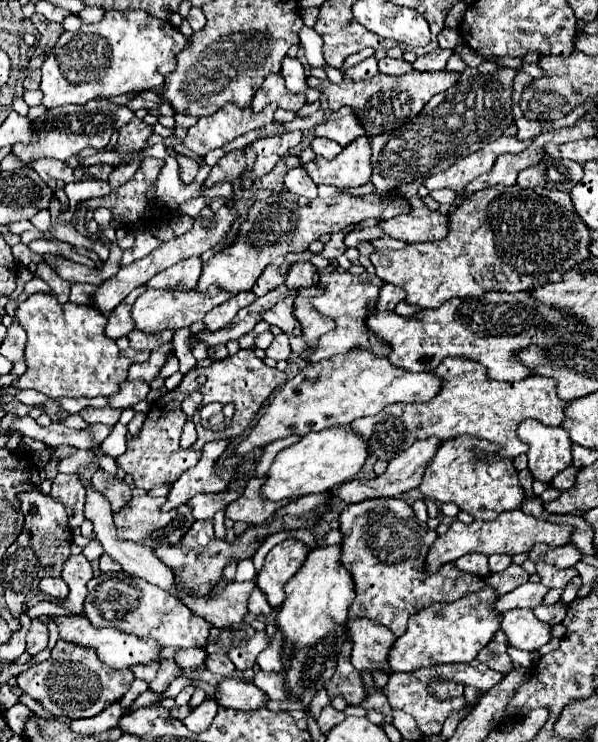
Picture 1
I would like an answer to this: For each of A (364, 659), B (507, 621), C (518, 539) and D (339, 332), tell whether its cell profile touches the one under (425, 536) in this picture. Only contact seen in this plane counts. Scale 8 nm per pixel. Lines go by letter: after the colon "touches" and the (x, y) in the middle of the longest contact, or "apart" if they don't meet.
A: touches (377, 622)
B: apart
C: touches (425, 559)
D: apart

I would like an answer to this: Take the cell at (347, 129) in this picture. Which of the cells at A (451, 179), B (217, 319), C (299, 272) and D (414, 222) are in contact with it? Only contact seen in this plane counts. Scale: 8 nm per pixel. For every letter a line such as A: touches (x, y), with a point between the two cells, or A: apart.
A: apart
B: apart
C: apart
D: apart

